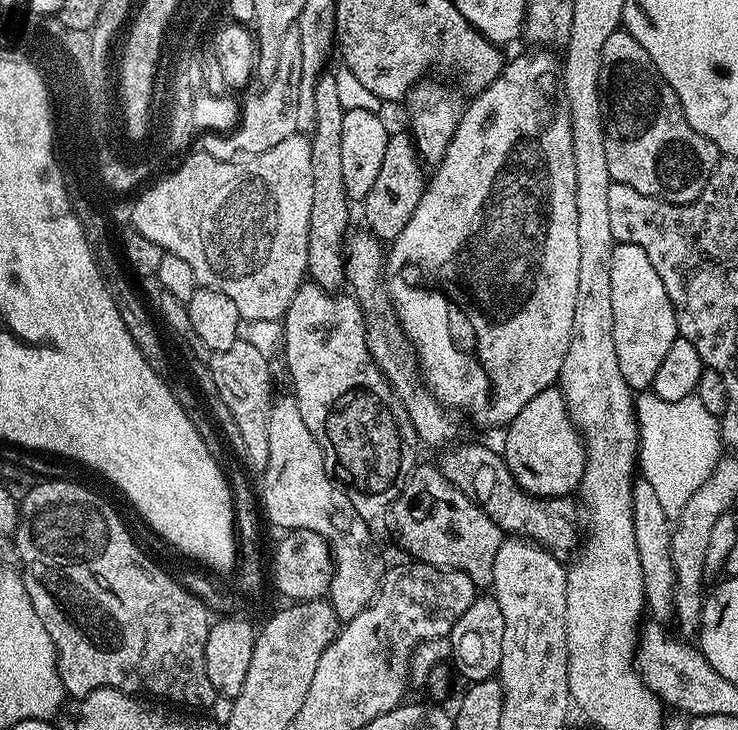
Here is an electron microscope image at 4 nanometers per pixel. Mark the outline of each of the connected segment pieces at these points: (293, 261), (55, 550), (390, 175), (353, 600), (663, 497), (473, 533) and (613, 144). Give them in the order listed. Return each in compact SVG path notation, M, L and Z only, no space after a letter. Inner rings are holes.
M297 134L286 138L286 142L278 142L278 146L270 146L270 150L266 150L262 154L238 160L219 160L202 150L196 150L193 156L185 155L179 161L181 164L169 176L162 177L153 188L145 187L136 196L134 212L130 216L131 227L138 234L142 234L142 238L150 238L150 242L158 242L158 246L162 246L164 253L169 252L178 258L184 258L186 262L190 262L190 270L194 270L194 278L197 285L201 288L218 290L222 294L226 294L226 298L230 298L230 302L234 302L234 306L238 306L238 314L241 321L283 321L285 314L288 312L290 302L294 298L294 294L300 289L300 285L305 283L308 276L310 205L312 195L314 194L314 173L310 167L310 146L308 145L308 141L309 137L307 135Z
M41 479L30 490L24 500L19 501L20 520L14 533L16 555L22 569L26 594L30 594L30 602L34 610L38 610L38 618L42 618L42 626L46 626L46 634L56 647L56 665L62 678L62 686L69 697L83 698L99 688L117 688L133 694L147 694L152 698L165 696L176 704L185 704L188 708L211 709L216 703L217 692L210 686L210 678L206 674L206 638L210 627L210 611L192 593L188 593L179 584L177 577L164 568L159 568L157 561L139 549L135 540L127 533L121 514L115 512L102 497L72 480Z
M393 131L386 142L386 154L382 158L382 167L378 170L378 179L370 186L370 194L362 202L367 231L381 242L391 242L402 234L402 228L414 214L418 202L426 187L426 172L420 169L422 157L416 151L416 142L407 131Z
M277 395L270 410L270 458L262 473L262 512L267 523L269 520L284 528L280 530L305 528L326 538L332 547L332 559L336 565L330 603L338 619L347 622L375 598L386 564L380 561L380 552L376 549L377 537L372 529L362 514L354 510L354 502L350 502L330 469L324 465L324 451L316 435L306 427L306 422L302 422L302 410L298 410L295 395L287 395Z
M644 390L635 397L636 423L640 425L640 455L638 468L642 479L650 482L662 505L662 510L669 514L678 514L694 498L694 492L710 478L716 464L722 459L722 441L720 438L720 422L717 416L710 414L706 406L695 394L682 398L682 402L666 402L658 398L651 390Z
M424 462L417 463L408 481L402 486L398 498L392 503L390 524L396 527L396 536L400 544L409 552L411 559L416 562L433 564L435 568L453 568L466 574L476 583L477 589L484 590L489 587L494 578L494 558L498 558L498 550L502 543L502 533L495 522L485 514L482 509L460 488L455 488L446 477L440 473L439 467L432 468Z
M626 30L610 34L602 50L600 104L604 107L606 166L610 166L613 181L638 190L638 194L653 196L671 204L693 204L702 194L706 182L710 182L710 174L714 174L722 153L716 149L714 142L710 142L710 138L698 134L698 130L686 122L678 94L674 94L666 78L662 78L650 54L646 54L646 50L642 50L642 46L638 46L638 42Z

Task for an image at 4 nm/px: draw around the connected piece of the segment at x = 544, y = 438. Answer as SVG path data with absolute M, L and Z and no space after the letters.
M553 386L542 390L542 394L534 394L534 398L530 398L530 402L526 402L526 406L522 406L522 410L518 410L515 418L507 424L504 434L504 448L502 447L504 460L508 464L510 474L514 474L518 486L522 486L530 495L545 498L571 497L579 489L584 477L586 447L581 433L572 421L571 414L568 413L568 407L559 387Z

